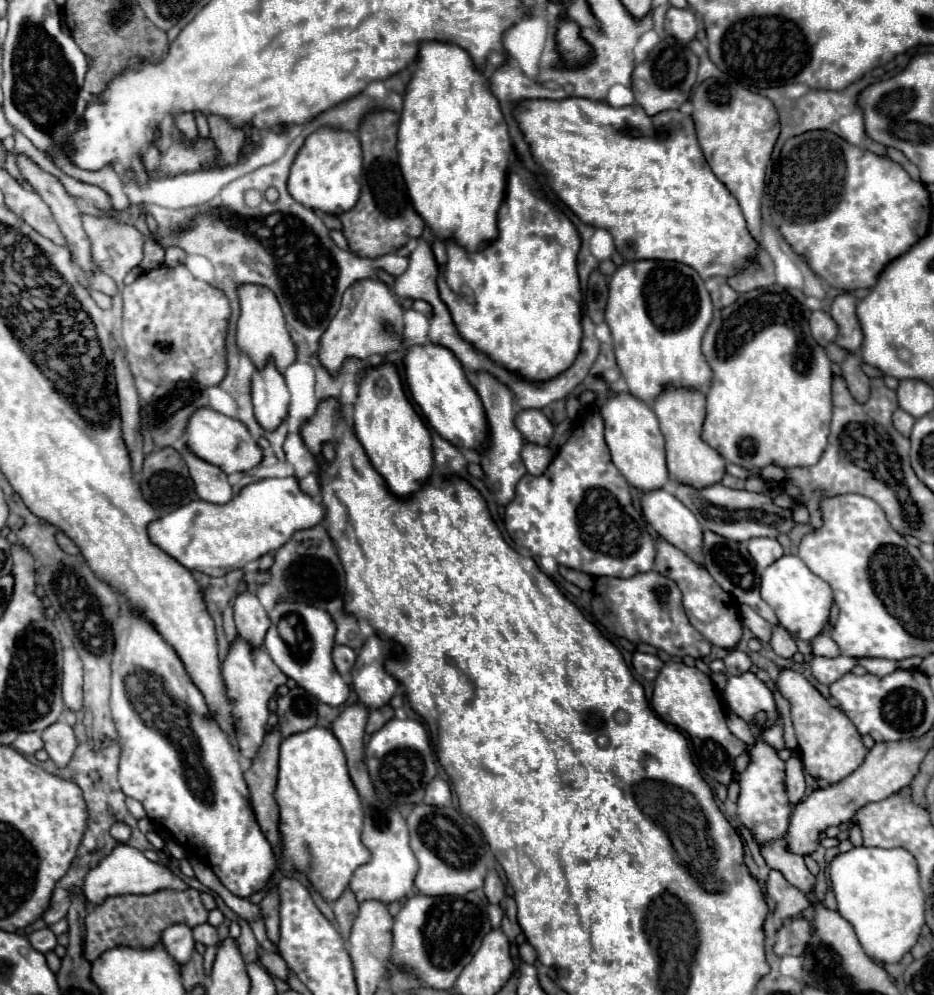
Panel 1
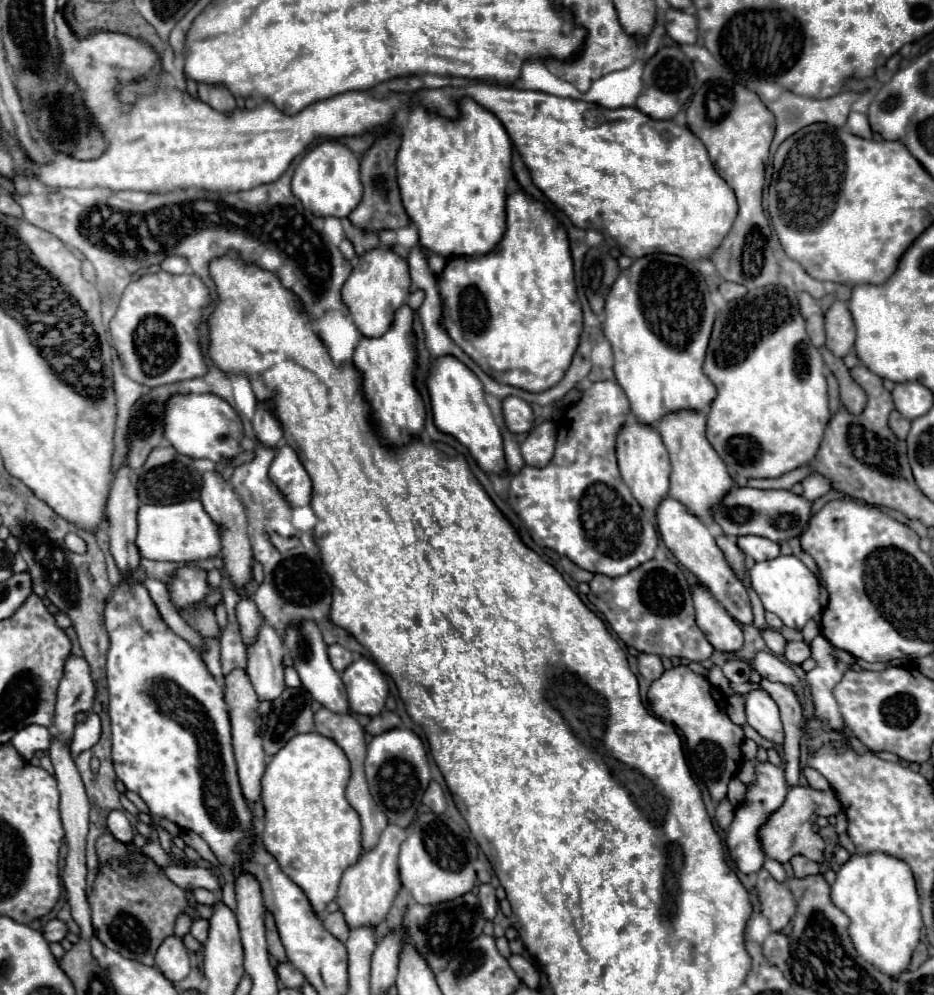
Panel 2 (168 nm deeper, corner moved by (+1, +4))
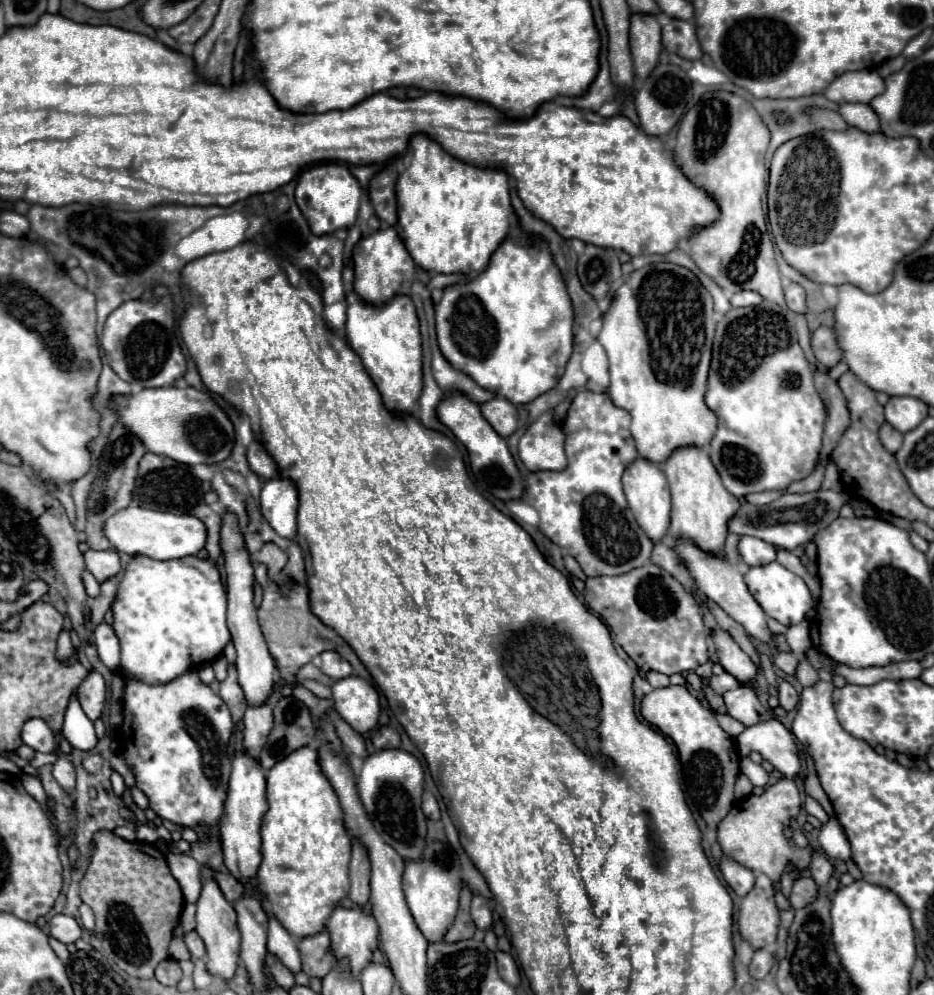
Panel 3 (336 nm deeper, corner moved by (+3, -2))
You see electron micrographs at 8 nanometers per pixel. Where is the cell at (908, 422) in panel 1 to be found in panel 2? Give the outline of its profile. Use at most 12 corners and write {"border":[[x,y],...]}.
{"border":[[897,410],[891,412],[889,426],[899,438],[905,438],[911,422]]}

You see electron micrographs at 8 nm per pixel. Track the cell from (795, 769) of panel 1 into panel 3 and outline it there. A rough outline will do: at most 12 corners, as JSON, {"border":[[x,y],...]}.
{"border":[[787,680],[779,684],[779,702],[785,710],[793,710],[799,694]]}

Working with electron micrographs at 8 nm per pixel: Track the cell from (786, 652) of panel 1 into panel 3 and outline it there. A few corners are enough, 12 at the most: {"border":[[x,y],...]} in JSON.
{"border":[[801,660],[797,680],[803,688],[819,682],[817,670]]}

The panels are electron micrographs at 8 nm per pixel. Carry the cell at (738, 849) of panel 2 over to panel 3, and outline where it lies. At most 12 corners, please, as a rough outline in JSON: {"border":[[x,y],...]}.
{"border":[[723,856],[721,875],[737,896],[745,896],[755,874]]}

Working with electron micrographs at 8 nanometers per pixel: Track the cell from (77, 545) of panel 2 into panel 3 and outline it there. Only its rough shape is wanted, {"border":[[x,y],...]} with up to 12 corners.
{"border":[[87,550],[85,566],[101,582],[121,570],[119,552]]}

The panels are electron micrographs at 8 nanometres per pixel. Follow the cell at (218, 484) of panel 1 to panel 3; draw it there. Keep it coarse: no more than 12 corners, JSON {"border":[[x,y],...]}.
{"border":[[223,516],[237,674],[249,708],[269,702],[277,668],[253,606],[253,566]]}

